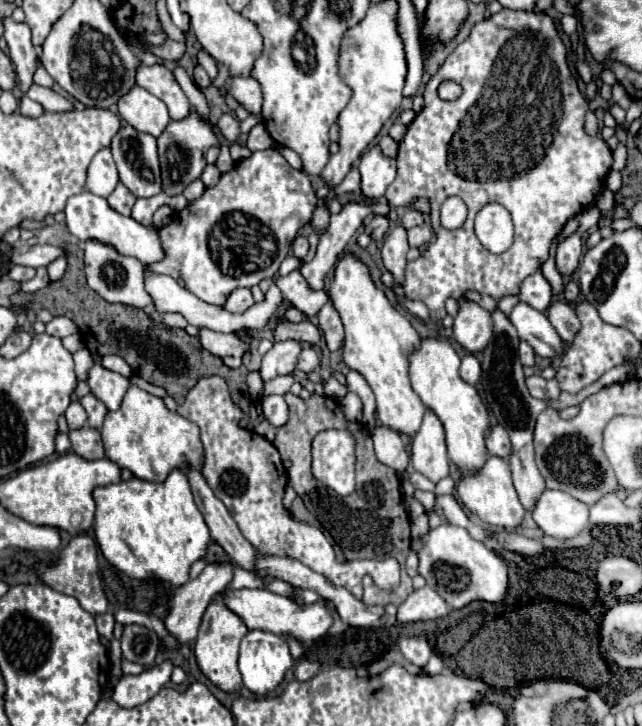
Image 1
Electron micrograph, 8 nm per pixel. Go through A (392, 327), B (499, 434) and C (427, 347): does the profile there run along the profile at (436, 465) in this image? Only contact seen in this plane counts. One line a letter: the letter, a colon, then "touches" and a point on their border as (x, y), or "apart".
A: touches (421, 423)
B: apart
C: touches (444, 433)

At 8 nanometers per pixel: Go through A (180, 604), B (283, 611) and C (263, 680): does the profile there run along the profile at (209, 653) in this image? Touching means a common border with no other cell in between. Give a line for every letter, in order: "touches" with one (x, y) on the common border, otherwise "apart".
A: touches (203, 613)
B: touches (234, 612)
C: touches (238, 657)

